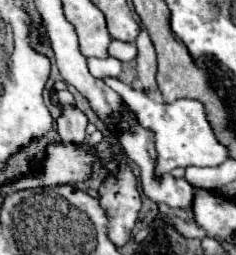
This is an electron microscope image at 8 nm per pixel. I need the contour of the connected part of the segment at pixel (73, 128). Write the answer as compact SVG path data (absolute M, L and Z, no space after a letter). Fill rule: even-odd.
M64 106L62 114L56 120L60 138L64 142L74 142L74 144L86 142L86 132L84 132L86 124L88 124L88 116L76 106Z

